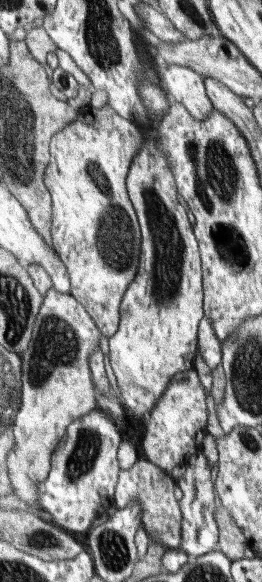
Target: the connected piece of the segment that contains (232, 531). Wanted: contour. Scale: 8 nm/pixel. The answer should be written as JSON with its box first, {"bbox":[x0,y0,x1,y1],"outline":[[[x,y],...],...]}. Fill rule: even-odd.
{"bbox":[216,505,246,561],"outline":[[[220,505],[216,512],[216,520],[220,527],[220,542],[217,544],[218,550],[227,554],[233,561],[240,560],[246,550],[246,538],[243,530],[234,522],[225,506]]]}

